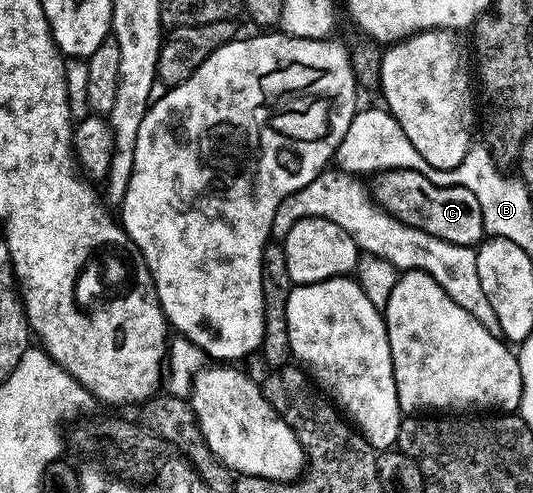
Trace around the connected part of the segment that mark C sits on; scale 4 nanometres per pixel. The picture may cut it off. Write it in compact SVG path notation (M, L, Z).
M411 167L380 172L373 181L373 198L383 210L399 221L423 229L423 233L431 233L431 237L451 241L451 245L476 248L486 238L483 209L479 209L479 197L475 197L471 189L432 183L424 170Z

